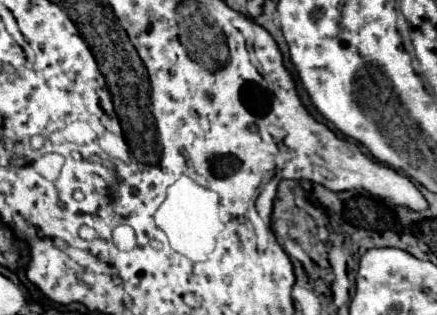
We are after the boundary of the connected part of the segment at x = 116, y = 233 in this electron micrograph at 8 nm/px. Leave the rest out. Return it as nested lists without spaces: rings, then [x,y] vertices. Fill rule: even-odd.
[[[127,223],[123,225],[117,225],[113,229],[113,243],[119,251],[131,251],[137,247],[137,235],[135,235],[135,229]]]

